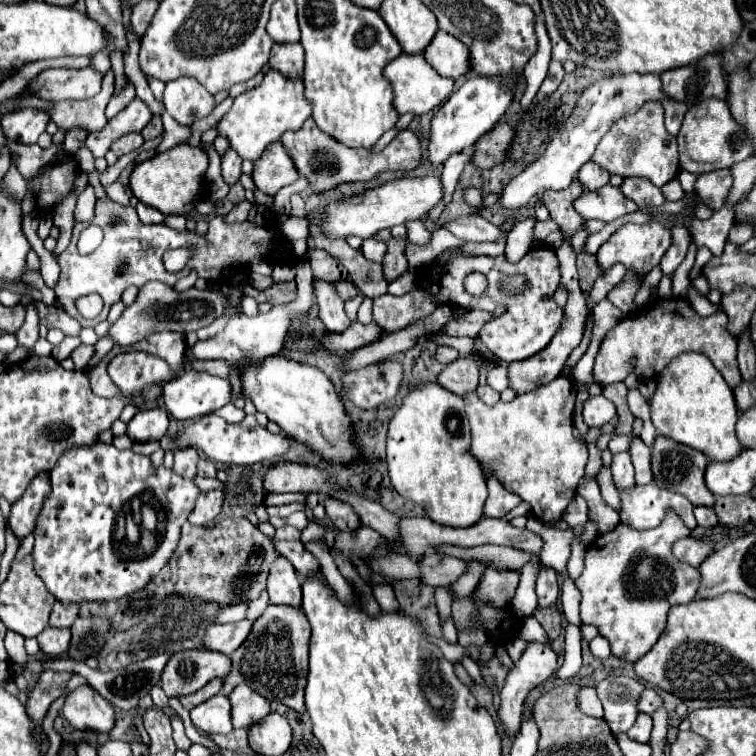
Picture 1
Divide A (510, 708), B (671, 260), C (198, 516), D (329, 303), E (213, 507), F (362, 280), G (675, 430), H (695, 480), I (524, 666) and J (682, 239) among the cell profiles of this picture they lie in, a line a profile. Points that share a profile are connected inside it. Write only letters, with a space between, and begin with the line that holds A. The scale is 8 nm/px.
A I
B J
C E
D
F
G
H

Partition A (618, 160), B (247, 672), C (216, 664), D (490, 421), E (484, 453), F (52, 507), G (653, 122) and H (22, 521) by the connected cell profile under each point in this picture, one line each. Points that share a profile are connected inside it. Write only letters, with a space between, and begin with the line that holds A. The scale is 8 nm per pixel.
A G
B
C
D E
F
H

